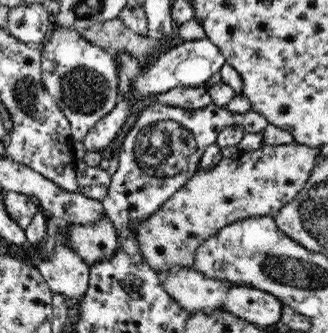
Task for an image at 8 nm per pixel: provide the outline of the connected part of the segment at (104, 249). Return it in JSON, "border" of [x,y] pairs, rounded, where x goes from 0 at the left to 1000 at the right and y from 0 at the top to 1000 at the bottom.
{"border":[[[329,649],[284,679],[223,679],[213,673],[216,736],[229,742],[229,760],[253,772],[253,784],[271,799],[302,778],[335,772],[360,736],[360,715],[348,679],[338,676]]]}

